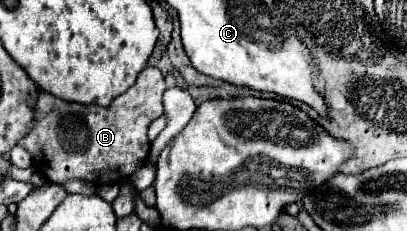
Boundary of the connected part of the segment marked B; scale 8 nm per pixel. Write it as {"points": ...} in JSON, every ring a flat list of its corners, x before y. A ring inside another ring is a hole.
{"points":[[145,67,135,85,119,95,109,107,71,103,71,117,67,101,43,91,37,99,35,127,19,141,19,145,31,151,35,171,39,171,49,183,63,185,71,179,83,179,103,185,123,181,147,163,147,129,163,115,163,91,165,79,161,71,157,67]]}

